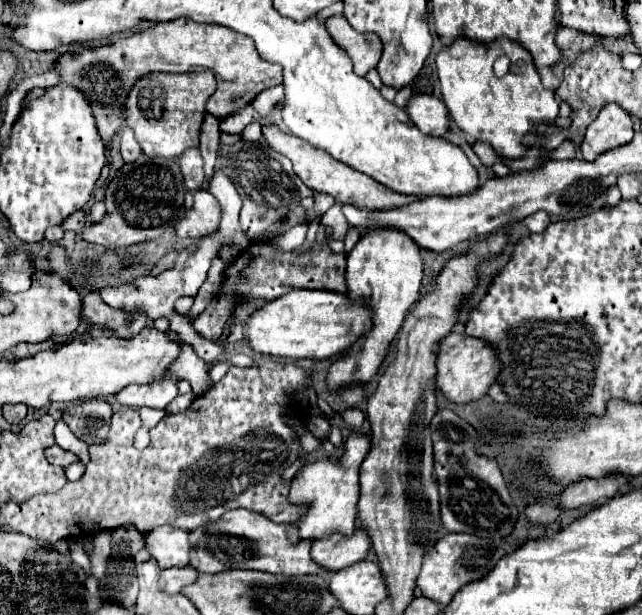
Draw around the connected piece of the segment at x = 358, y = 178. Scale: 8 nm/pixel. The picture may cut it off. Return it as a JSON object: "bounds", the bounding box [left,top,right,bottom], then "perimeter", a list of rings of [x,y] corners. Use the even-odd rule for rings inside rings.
{"bounds":[262,125,418,209],"perimeter":[[[266,125],[262,129],[262,133],[264,133],[266,143],[274,151],[282,153],[284,157],[288,157],[292,161],[292,165],[294,165],[296,175],[316,193],[328,193],[334,199],[338,199],[340,203],[352,203],[358,209],[394,209],[394,207],[402,207],[402,205],[408,205],[408,203],[418,199],[418,197],[412,197],[412,195],[396,193],[396,191],[392,191],[392,189],[388,189],[384,185],[376,185],[376,181],[372,181],[372,177],[352,169],[350,165],[344,165],[342,161],[336,161],[326,151],[316,149],[310,143],[306,143],[306,141],[294,137],[294,135],[286,135],[278,125]]]}

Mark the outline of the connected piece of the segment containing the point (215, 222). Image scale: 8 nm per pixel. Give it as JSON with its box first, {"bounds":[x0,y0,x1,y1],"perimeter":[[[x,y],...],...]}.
{"bounds":[176,189,220,239],"perimeter":[[[198,189],[194,193],[192,209],[176,225],[176,235],[200,239],[216,233],[218,227],[220,227],[220,205],[216,197],[212,197],[204,189]]]}

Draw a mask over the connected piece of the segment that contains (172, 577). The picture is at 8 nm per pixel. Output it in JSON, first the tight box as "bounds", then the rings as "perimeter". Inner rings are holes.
{"bounds":[160,567,198,593],"perimeter":[[[172,567],[172,569],[164,569],[160,575],[160,587],[166,593],[180,593],[182,587],[190,585],[192,581],[196,581],[198,571],[188,567]]]}

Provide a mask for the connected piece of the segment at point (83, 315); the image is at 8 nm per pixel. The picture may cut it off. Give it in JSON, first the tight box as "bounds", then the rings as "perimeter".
{"bounds":[80,293,146,337],"perimeter":[[[88,293],[82,297],[80,319],[90,325],[100,325],[116,337],[132,337],[146,325],[146,313],[114,309],[102,301],[100,293]]]}

